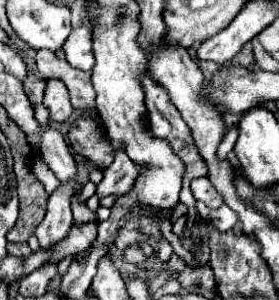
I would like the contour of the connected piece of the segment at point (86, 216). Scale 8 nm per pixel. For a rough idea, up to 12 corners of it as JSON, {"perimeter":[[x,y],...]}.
{"perimeter":[[73,198],[73,218],[75,222],[95,220],[95,212],[91,212],[85,204]]}

